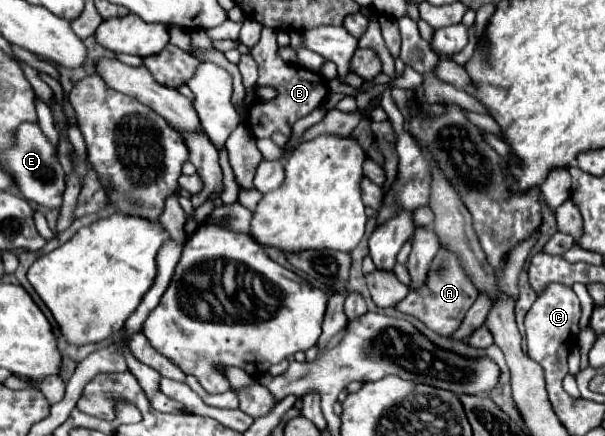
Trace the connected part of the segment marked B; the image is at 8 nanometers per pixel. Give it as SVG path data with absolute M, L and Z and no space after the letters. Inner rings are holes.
M263 28L261 32L261 40L257 42L257 46L251 48L251 54L255 58L255 62L259 64L259 86L271 86L277 90L277 98L273 100L255 100L249 108L247 108L247 124L253 132L255 138L271 138L271 134L281 132L285 136L291 134L291 126L295 124L295 120L311 114L315 108L319 108L323 104L323 98L327 96L327 82L323 82L321 74L315 74L307 68L299 68L299 66L291 66L287 62L283 62L277 54L277 40L275 40L275 30L271 28Z

